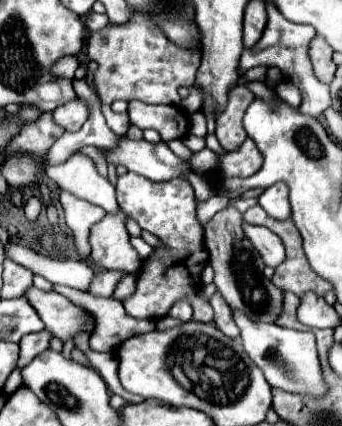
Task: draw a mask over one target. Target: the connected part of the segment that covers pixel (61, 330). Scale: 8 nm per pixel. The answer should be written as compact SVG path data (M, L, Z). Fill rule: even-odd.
M32 286L24 296L46 324L46 330L52 332L52 336L60 338L62 342L78 336L84 330L92 332L94 328L90 316L58 292L42 292Z

